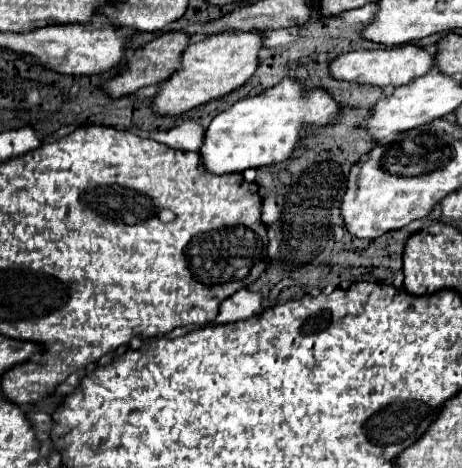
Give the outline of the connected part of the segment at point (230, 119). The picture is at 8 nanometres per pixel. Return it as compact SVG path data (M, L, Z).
M284 79L280 85L264 91L256 97L240 99L230 109L218 113L204 133L204 141L198 151L200 163L210 173L224 175L224 173L242 173L250 167L258 169L264 165L274 165L274 163L286 161L298 143L298 131L306 129L306 127L310 127L310 129L324 127L330 119L336 119L338 109L340 109L340 105L324 89L304 89L296 79Z

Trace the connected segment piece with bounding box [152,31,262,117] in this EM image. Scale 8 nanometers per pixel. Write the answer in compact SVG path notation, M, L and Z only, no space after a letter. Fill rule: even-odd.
M228 31L204 37L198 43L190 43L182 53L182 65L160 83L160 89L152 99L152 111L160 117L174 117L232 93L256 71L260 49L262 33L258 31Z

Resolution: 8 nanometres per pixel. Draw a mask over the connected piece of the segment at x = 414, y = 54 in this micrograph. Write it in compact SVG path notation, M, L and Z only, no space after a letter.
M400 45L392 49L370 49L370 51L350 51L344 53L328 63L330 77L336 81L350 81L358 85L376 85L376 87L388 87L388 85L404 85L412 81L414 77L420 77L428 73L434 67L434 55L414 47L414 45Z

